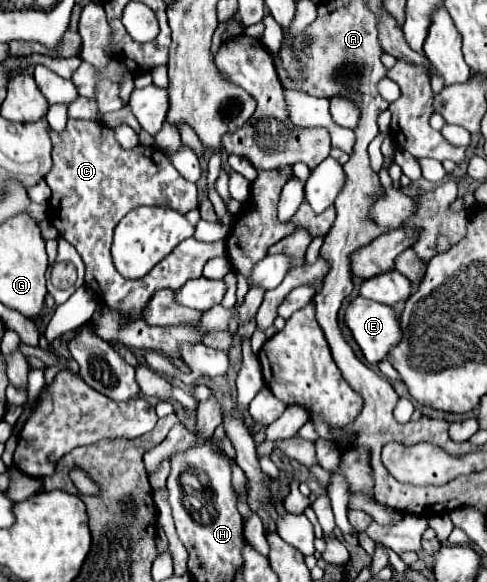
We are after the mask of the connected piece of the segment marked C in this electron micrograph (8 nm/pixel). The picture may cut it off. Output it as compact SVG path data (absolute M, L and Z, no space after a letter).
M67 120L67 126L63 132L55 132L49 128L49 136L53 142L53 170L45 176L45 182L51 188L51 198L49 198L49 216L51 216L51 224L59 230L59 238L69 240L69 244L73 244L73 248L77 248L79 256L83 258L85 266L87 266L87 274L85 274L85 286L93 290L93 294L109 308L125 312L127 316L137 316L143 318L141 312L145 310L145 304L151 300L155 290L161 288L171 288L177 290L181 288L187 280L199 278L203 272L203 266L209 258L226 257L226 239L216 242L207 243L197 241L195 238L184 240L169 254L169 260L161 260L153 272L149 272L147 276L139 278L139 280L125 280L113 266L111 260L111 240L113 240L113 230L119 224L119 220L131 212L137 206L169 206L173 210L179 212L189 212L191 208L197 208L197 186L187 182L177 168L173 168L173 164L169 164L169 158L165 152L161 152L159 148L149 148L149 146L135 146L133 150L123 150L115 136L113 130L107 128L101 122L95 120Z

